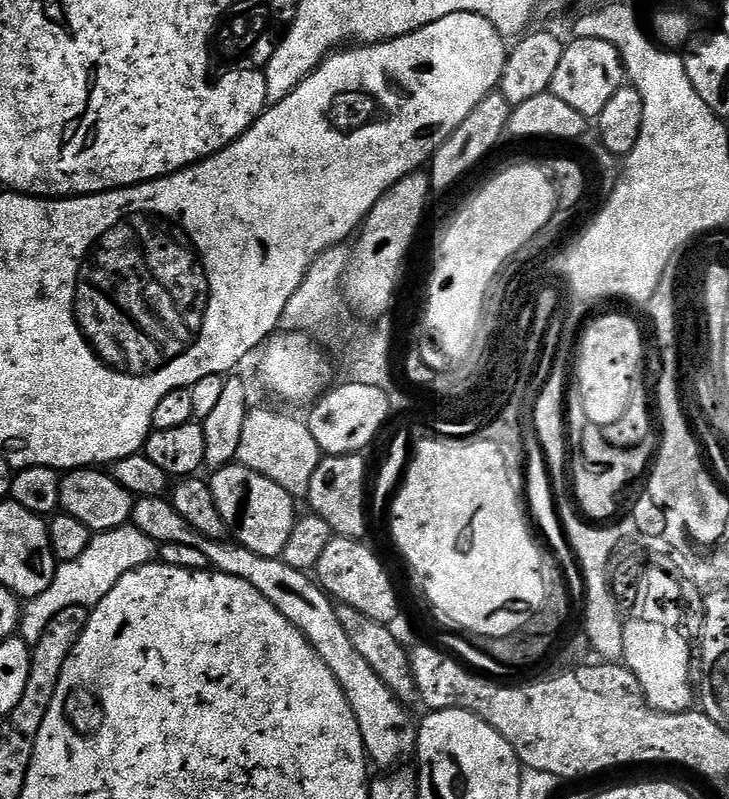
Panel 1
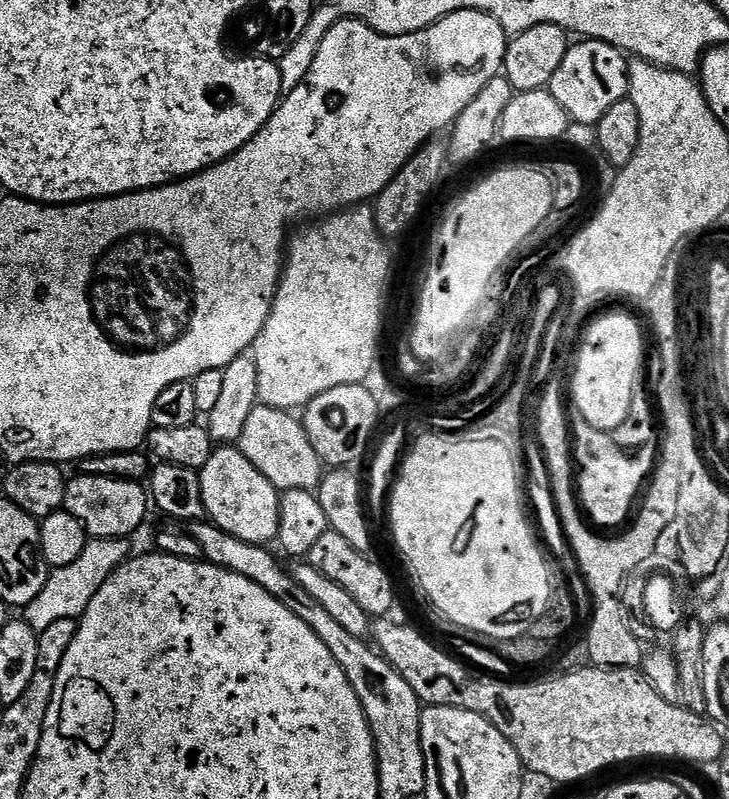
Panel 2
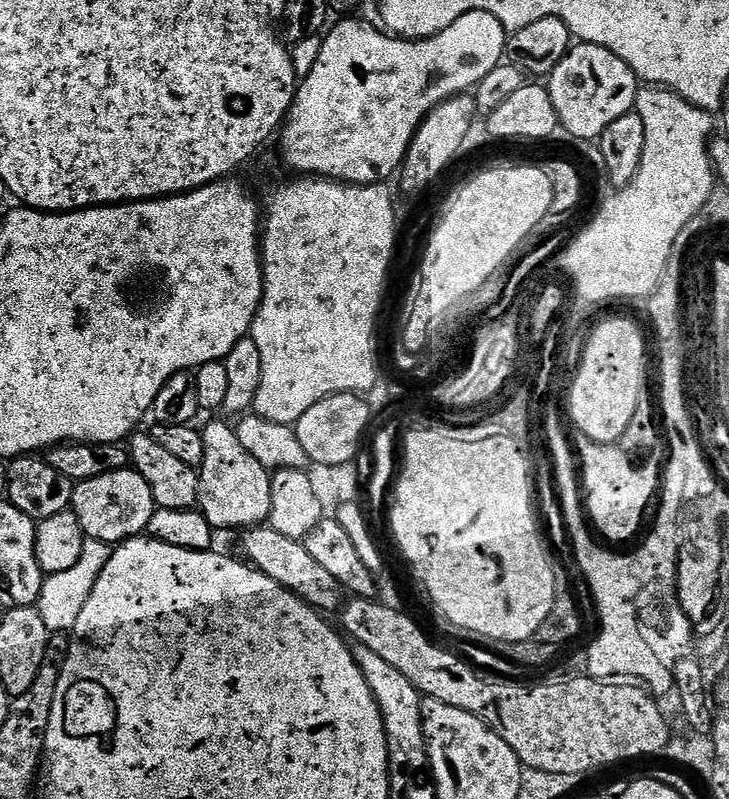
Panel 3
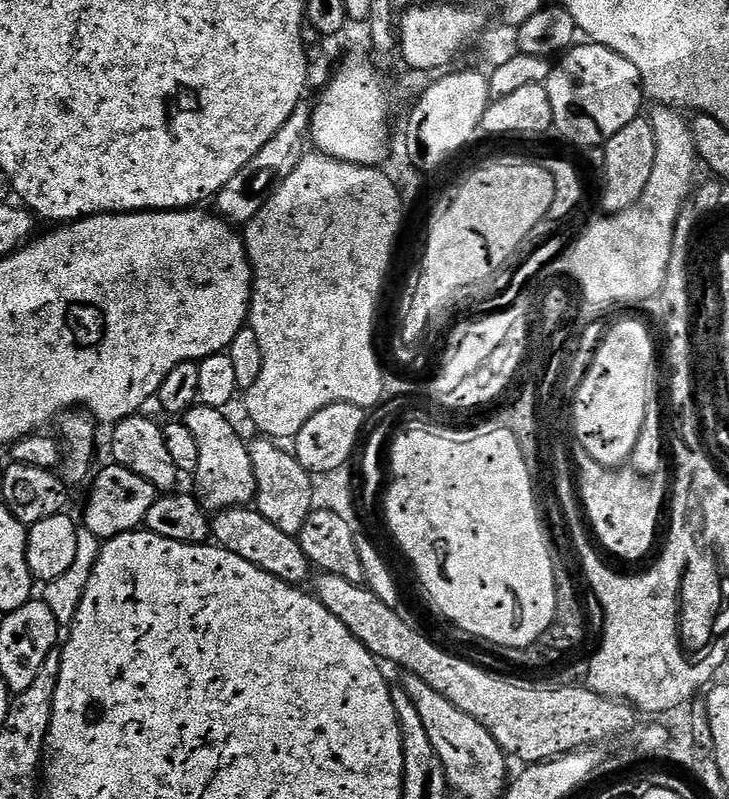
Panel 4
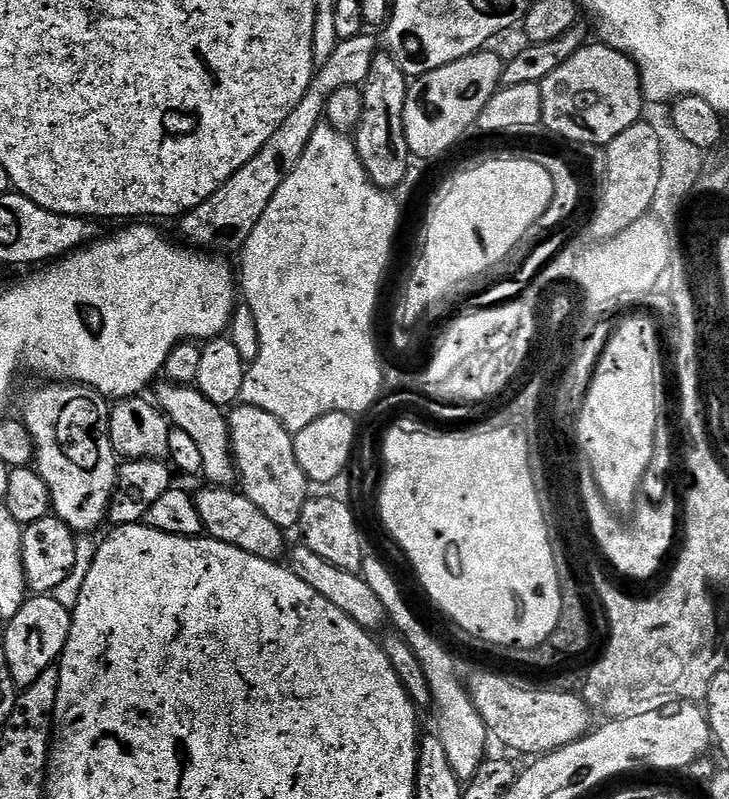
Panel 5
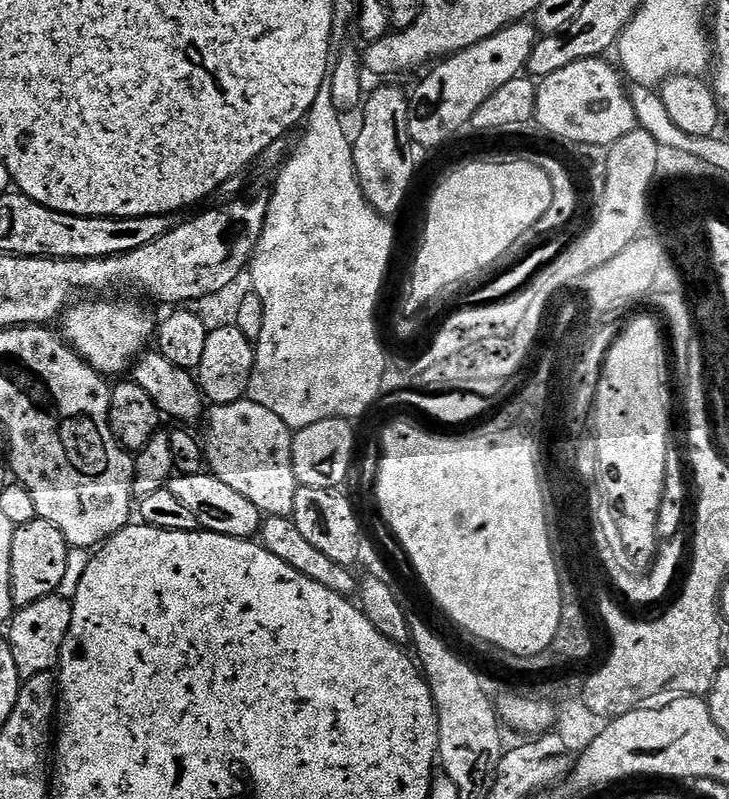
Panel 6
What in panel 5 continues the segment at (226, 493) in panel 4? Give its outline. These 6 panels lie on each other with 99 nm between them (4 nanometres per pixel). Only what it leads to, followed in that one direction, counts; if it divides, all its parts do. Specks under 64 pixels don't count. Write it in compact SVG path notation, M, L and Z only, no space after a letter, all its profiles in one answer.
M161 383L155 403L178 430L186 430L202 453L202 476L209 485L228 486L237 479L236 461L232 459L232 439L228 429L228 417L221 405L210 402L200 389L186 384Z

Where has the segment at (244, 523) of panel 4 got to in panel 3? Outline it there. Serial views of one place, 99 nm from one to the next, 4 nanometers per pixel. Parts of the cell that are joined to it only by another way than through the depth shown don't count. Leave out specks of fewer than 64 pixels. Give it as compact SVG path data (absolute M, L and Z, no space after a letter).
M267 523L257 524L255 528L245 528L241 536L244 536L240 540L241 546L244 547L243 559L257 572L266 574L266 578L274 578L278 586L290 590L298 599L321 614L329 614L328 612L332 611L335 613L341 607L342 589L339 582L307 552L303 540L285 538Z

